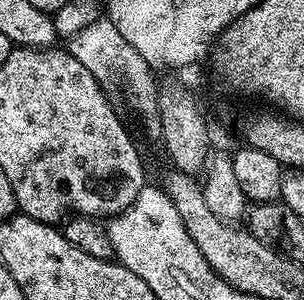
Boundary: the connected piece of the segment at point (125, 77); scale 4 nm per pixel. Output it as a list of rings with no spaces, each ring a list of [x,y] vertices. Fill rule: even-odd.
[[[97,18],[83,30],[69,37],[66,50],[72,53],[78,62],[83,63],[103,86],[110,86],[114,80],[122,81],[127,94],[132,96],[132,104],[136,109],[150,116],[157,115],[158,80],[154,78],[155,69],[126,41],[109,18]]]

